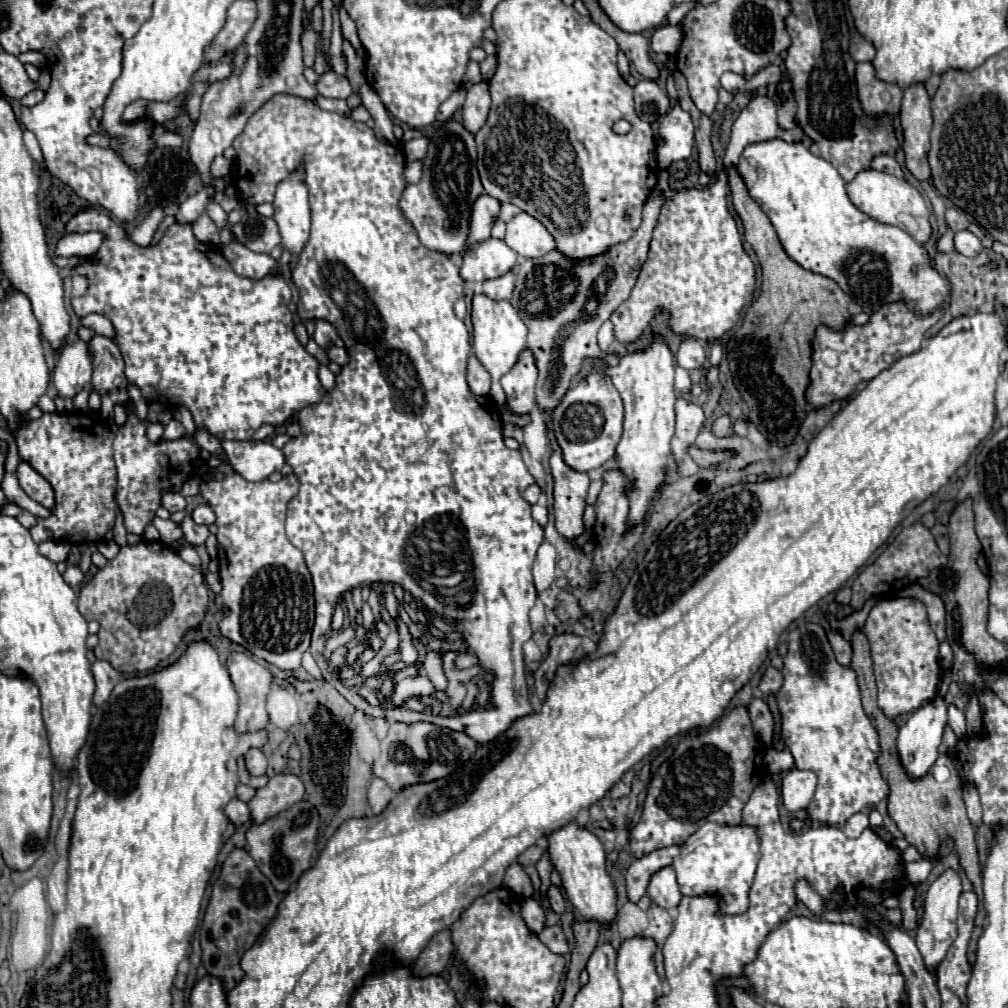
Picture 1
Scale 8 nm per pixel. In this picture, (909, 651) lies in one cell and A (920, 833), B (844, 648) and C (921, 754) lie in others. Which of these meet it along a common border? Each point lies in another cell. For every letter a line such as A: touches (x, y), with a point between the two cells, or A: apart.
A: touches (874, 677)
B: apart
C: touches (920, 706)

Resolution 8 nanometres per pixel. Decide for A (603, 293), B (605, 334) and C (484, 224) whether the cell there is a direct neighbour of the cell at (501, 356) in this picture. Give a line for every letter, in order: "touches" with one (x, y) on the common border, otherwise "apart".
A: touches (521, 320)
B: apart
C: apart

